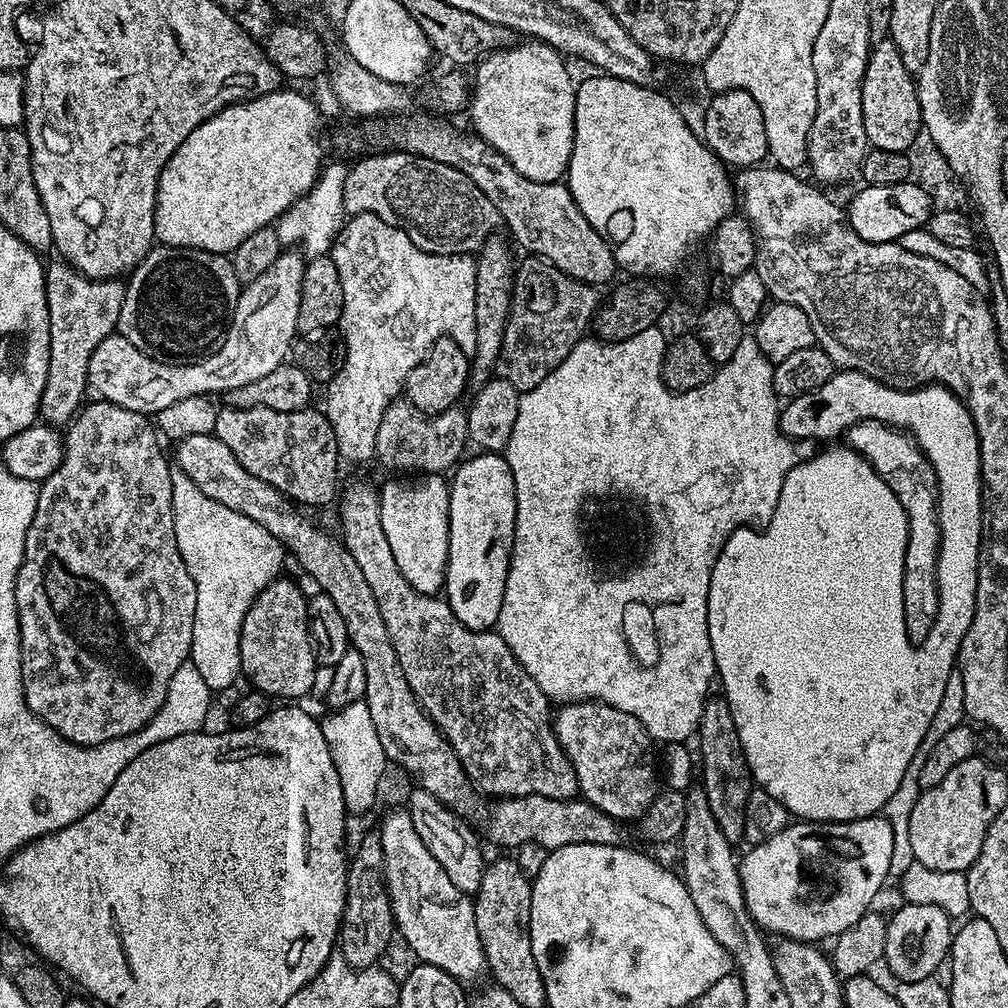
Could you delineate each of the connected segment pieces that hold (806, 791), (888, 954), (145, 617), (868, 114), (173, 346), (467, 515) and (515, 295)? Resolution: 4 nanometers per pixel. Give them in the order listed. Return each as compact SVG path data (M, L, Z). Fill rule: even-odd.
M836 370L828 377L826 382L822 382L817 388L812 388L808 392L803 392L801 396L791 397L787 401L788 405L783 405L780 408L780 431L783 435L789 438L795 438L797 441L807 440L809 438L821 438L820 436L836 436L839 434L847 433L848 428L852 424L858 423L860 420L881 420L884 424L899 426L901 429L907 430L914 437L917 444L920 445L924 455L927 456L928 461L932 464L932 469L936 471L936 487L938 489L938 507L940 509L940 609L936 615L936 627L930 630L930 634L926 638L926 642L922 642L919 646L913 646L908 640L908 635L904 631L906 622L904 621L904 611L902 610L902 574L904 573L904 555L906 554L906 542L908 541L908 514L904 511L904 507L898 502L898 498L894 494L894 490L890 490L890 486L886 486L883 480L875 470L868 465L867 460L863 456L859 456L857 452L852 451L847 446L841 448L832 448L829 452L821 451L813 460L807 460L804 464L792 467L786 474L786 478L782 482L782 490L778 494L778 502L774 506L772 515L767 517L766 524L768 529L764 533L760 532L744 532L737 530L729 537L727 544L725 544L722 554L718 558L718 562L712 571L710 578L710 594L708 595L708 633L710 634L710 642L714 650L714 662L716 663L716 675L719 683L724 683L722 695L727 700L730 706L730 714L734 718L734 722L738 726L738 738L742 742L742 750L746 754L746 762L748 768L752 772L753 781L758 782L759 787L767 789L768 793L774 796L778 802L788 808L789 813L796 814L800 812L799 819L804 822L837 822L837 821L850 821L858 820L865 817L866 814L876 814L881 811L883 804L887 801L888 796L894 794L896 783L903 776L904 765L908 764L911 760L912 751L919 746L921 733L927 729L929 717L931 717L936 708L937 701L942 698L945 677L950 675L954 669L954 654L960 651L960 637L966 634L968 629L968 620L974 618L974 602L978 594L978 566L980 565L980 546L984 539L982 534L982 502L984 501L984 493L982 491L982 481L980 478L980 443L978 442L978 434L976 433L976 423L970 414L968 407L964 405L963 400L956 395L952 389L947 388L940 382L928 382L923 386L912 386L907 392L904 388L891 388L891 383L885 382L883 379L869 375L861 370ZM740 543L744 543L744 552L752 559L752 565L749 566L748 572L743 572L740 569Z
M905 903L886 925L884 964L896 976L896 980L921 981L933 975L942 960L951 951L954 926L952 918L938 906Z
M96 403L100 404L92 404L89 408L87 405L78 418L71 421L68 436L63 437L61 462L39 485L38 506L34 510L30 530L26 530L24 557L16 575L14 590L17 626L20 629L20 675L26 678L28 709L69 744L81 748L93 748L95 744L130 736L146 727L160 712L174 672L186 663L192 651L192 623L196 605L194 578L190 578L186 562L182 562L174 534L173 469L168 468L160 454L160 444L156 441L157 429L144 421L147 420L145 413L131 412L117 404Z
M890 38L877 40L868 54L868 65L862 82L862 118L866 138L873 148L907 153L916 131L921 131L920 99L916 93L917 81L902 63L902 54Z
M153 246L144 255L143 260L131 269L130 275L132 275L132 281L127 281L122 310L118 314L118 322L116 323L116 332L122 338L126 338L126 342L138 346L138 350L142 350L147 356L155 356L157 358L203 358L212 355L223 344L224 333L226 331L226 308L224 312L224 300L228 303L228 306L235 305L236 298L242 291L241 284L236 281L235 270L232 269L232 261L227 255L218 252L204 252L200 248Z
M485 451L476 455L480 456L469 455L450 476L448 562L442 592L458 622L475 632L486 632L495 629L502 608L514 542L516 495L503 455Z
M528 258L516 276L514 272L510 287L512 301L494 372L499 379L510 382L517 392L527 394L541 387L576 343L585 339L587 332L584 331L593 327L598 311L597 289L570 278L539 258Z

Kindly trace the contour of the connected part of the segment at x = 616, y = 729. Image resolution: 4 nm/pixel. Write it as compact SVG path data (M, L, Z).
M594 700L568 702L561 708L564 709L556 716L556 736L560 739L559 747L576 775L579 795L598 810L621 822L636 820L639 816L647 817L658 799L658 791L656 792L656 756L652 753L654 741L642 722L614 706Z

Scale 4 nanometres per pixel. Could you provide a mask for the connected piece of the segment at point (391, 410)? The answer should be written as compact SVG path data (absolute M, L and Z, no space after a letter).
M397 398L382 414L382 422L378 422L374 460L392 472L444 474L461 463L464 447L469 444L468 414L463 407L453 406L435 414L425 414L415 408L411 400Z

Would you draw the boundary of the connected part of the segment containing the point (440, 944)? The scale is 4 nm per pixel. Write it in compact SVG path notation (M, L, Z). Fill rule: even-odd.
M407 810L394 812L386 817L384 828L379 829L379 834L384 846L384 870L388 894L392 899L392 914L399 935L404 936L414 951L417 961L438 966L446 974L455 972L455 976L473 976L477 973L477 969L480 969L483 957L480 954L483 946L475 925L473 897L467 892L458 890L458 886L454 886L454 882L450 882L446 870L442 870L442 866L438 866L438 858L434 858L434 854L430 854L430 850L426 850L422 838L418 838L412 825L412 815Z

